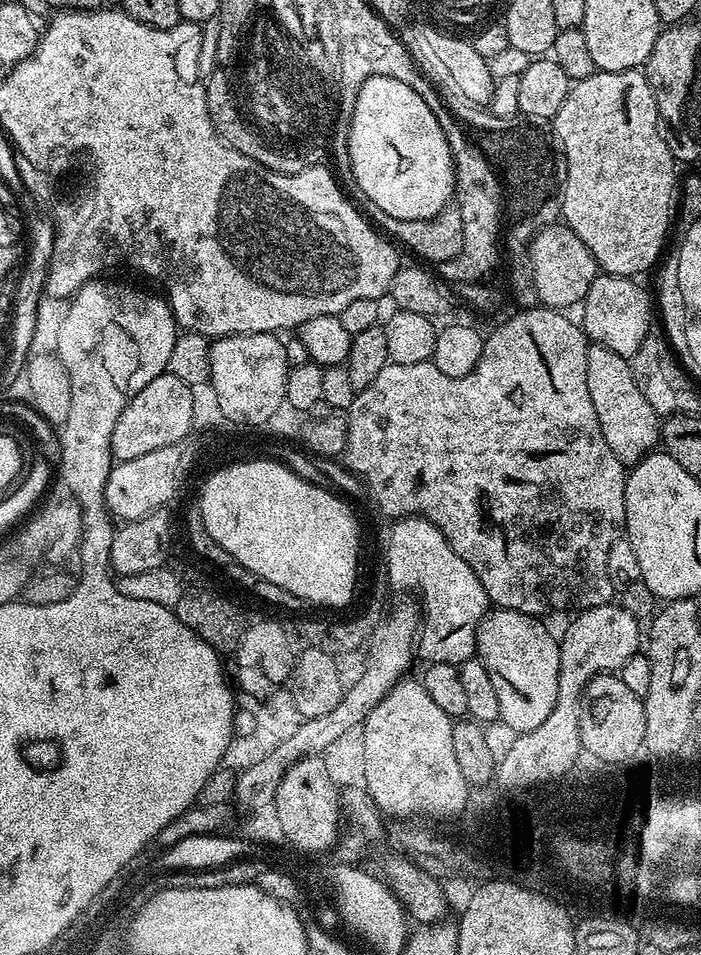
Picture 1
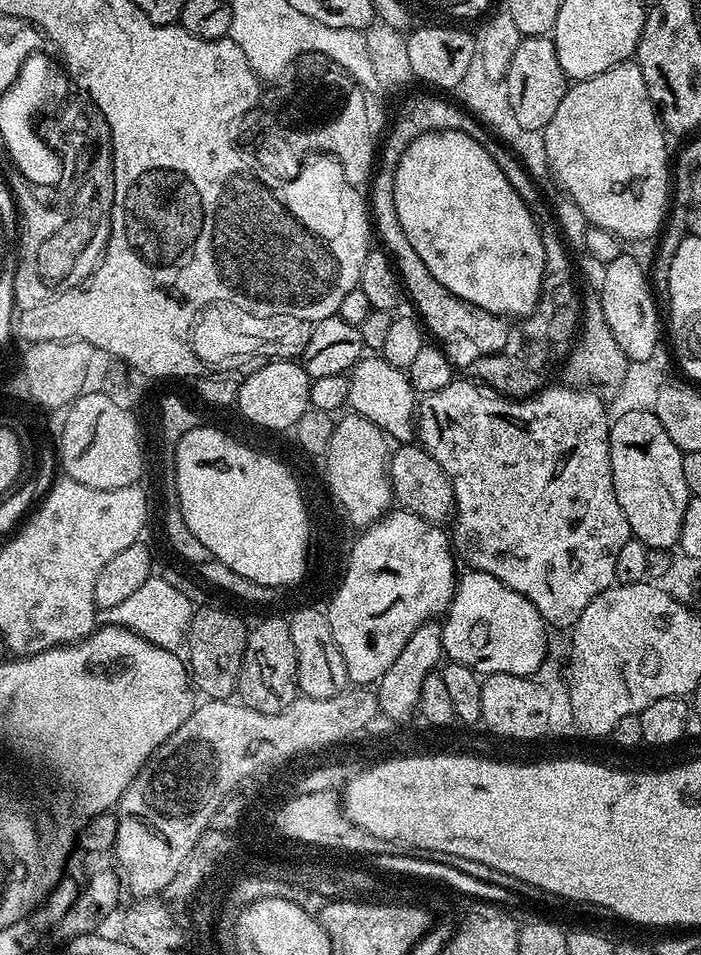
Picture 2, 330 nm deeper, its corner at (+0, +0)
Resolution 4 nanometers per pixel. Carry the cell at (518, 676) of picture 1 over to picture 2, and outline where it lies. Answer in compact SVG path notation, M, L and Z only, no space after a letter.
M475 570L465 573L456 581L456 592L442 620L443 655L449 661L470 666L477 674L535 677L548 656L549 635L536 607L510 586L498 582L494 574Z

